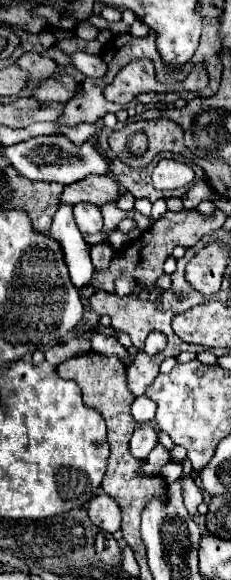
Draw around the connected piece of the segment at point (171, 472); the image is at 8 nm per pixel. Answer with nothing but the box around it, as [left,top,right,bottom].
[159,460,182,485]

